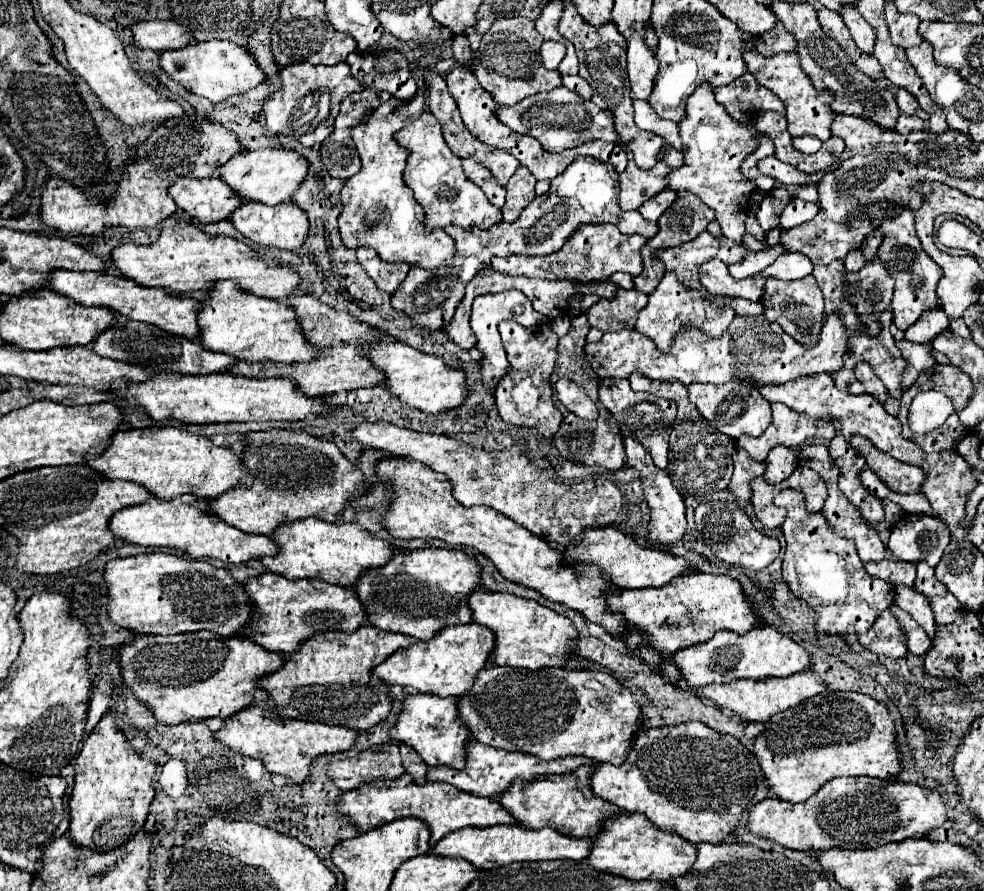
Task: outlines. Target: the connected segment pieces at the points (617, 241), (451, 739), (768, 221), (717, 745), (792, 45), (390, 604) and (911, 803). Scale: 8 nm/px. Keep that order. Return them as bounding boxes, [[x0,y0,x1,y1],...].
[[491,225,645,281],[391,695,473,769],[757,187,791,231],[591,721,763,845],[753,21,797,57],[353,547,481,641],[749,777,945,851]]

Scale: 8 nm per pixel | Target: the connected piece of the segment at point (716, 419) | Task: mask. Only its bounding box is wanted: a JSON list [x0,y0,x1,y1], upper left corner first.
[687,381,771,439]

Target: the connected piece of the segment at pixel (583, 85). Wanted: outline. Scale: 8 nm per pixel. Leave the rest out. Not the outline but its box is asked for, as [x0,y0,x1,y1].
[563,75,593,99]

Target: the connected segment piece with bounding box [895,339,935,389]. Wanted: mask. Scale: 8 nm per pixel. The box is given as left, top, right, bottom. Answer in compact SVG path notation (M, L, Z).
M901 339L895 345L901 349L903 357L909 363L909 367L907 367L907 371L903 375L903 385L905 385L905 389L909 389L915 383L915 379L917 379L917 375L921 371L931 369L935 365L935 361L931 357L931 343L919 345L919 343L911 343L907 339Z

